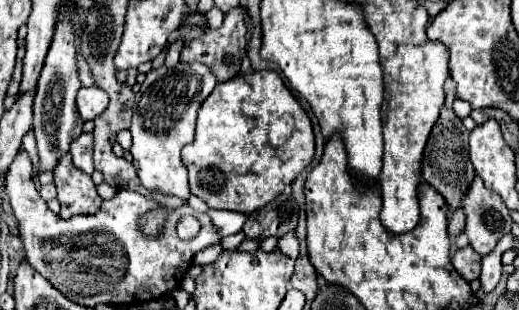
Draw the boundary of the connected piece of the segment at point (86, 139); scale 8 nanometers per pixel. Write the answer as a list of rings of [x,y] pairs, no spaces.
[[[81,133],[69,149],[69,153],[73,157],[73,165],[87,175],[93,173],[93,149],[91,147],[93,147],[93,135]]]

